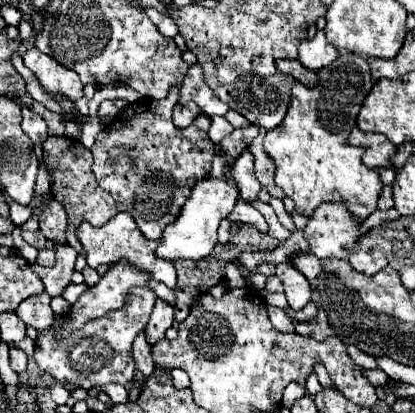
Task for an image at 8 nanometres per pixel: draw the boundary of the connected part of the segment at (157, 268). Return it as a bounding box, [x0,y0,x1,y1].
[77,213,177,287]

